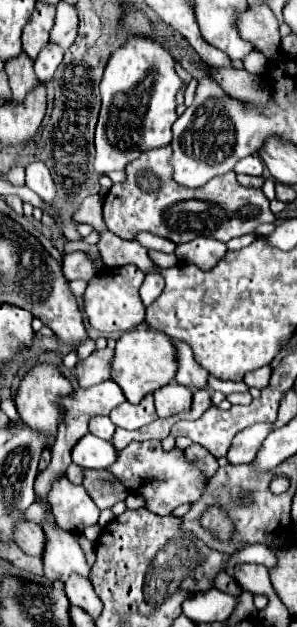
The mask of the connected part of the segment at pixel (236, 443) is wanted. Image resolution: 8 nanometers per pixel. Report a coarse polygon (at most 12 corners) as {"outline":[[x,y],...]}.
{"outline":[[253,425],[237,433],[229,463],[247,465],[273,425]]}

